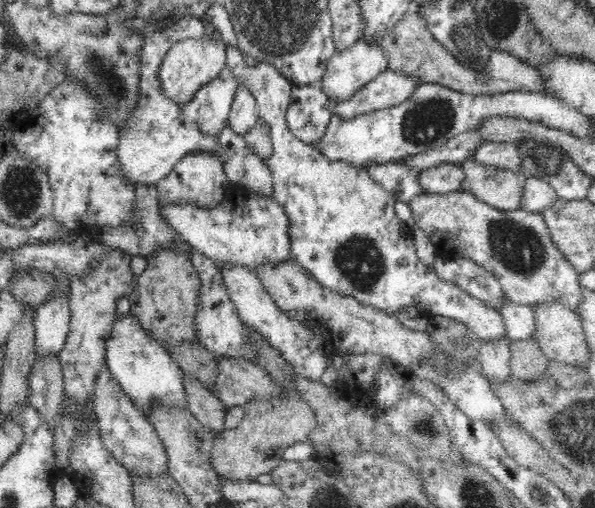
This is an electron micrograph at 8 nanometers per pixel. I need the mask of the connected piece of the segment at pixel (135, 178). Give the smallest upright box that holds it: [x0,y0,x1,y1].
[118,17,224,185]

